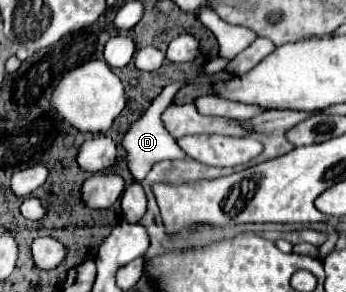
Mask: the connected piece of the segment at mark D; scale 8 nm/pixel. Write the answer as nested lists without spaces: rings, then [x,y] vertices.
[[[176,82],[163,87],[159,97],[151,103],[151,107],[139,117],[135,119],[129,129],[125,131],[123,139],[121,139],[121,147],[125,149],[125,161],[129,165],[129,171],[135,179],[139,179],[139,183],[143,183],[143,179],[151,171],[151,167],[159,161],[167,161],[167,159],[185,159],[187,155],[179,149],[179,145],[175,145],[175,139],[169,135],[169,131],[165,129],[163,121],[161,121],[161,113],[163,109],[171,103],[173,95],[177,93],[182,87],[185,86],[184,82]]]

